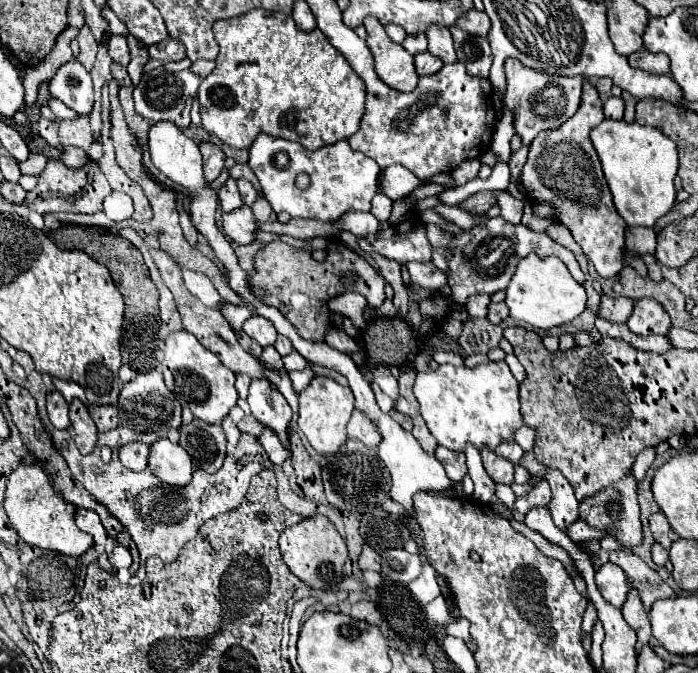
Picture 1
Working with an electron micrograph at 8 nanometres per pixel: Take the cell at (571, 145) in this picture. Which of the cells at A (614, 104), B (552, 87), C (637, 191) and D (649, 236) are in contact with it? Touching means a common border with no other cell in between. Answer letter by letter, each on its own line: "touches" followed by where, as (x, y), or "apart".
A: touches (602, 110)
B: touches (565, 121)
C: touches (603, 173)
D: touches (624, 238)

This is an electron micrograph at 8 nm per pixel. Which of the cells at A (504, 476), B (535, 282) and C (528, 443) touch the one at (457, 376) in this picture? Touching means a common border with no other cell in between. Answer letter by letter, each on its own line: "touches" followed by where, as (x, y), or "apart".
A: touches (487, 448)
B: apart
C: touches (515, 432)

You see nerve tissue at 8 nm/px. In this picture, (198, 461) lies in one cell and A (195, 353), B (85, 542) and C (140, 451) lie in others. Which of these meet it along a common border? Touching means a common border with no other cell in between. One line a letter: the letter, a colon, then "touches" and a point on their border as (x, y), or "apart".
A: touches (206, 422)
B: apart
C: apart

